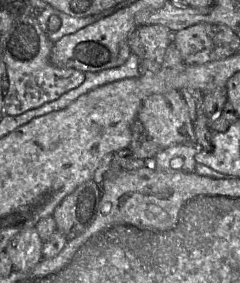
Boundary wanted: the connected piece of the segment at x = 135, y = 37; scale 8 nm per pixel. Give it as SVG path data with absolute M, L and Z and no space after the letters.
M141 25L129 35L128 45L140 60L162 64L167 47L174 43L173 34L163 25Z

